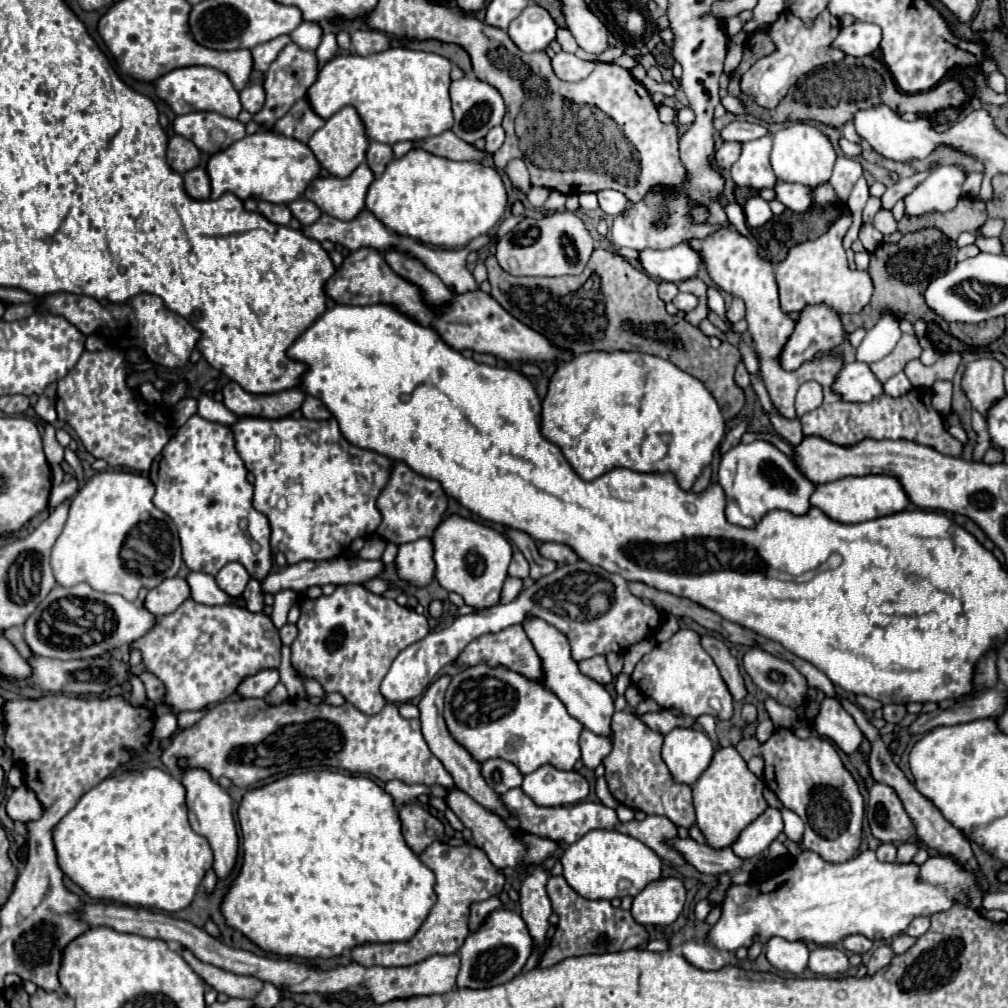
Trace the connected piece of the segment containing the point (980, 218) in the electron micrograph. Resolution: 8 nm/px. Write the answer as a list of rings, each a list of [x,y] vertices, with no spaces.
[[[962,197],[958,205],[946,213],[926,213],[920,217],[904,215],[898,221],[898,239],[906,233],[918,231],[922,227],[938,227],[948,239],[958,239],[960,233],[970,231],[974,233],[978,227],[982,227],[988,219],[986,205],[976,197]]]

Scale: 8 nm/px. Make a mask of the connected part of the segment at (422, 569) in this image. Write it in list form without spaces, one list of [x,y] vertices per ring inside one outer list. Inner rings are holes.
[[[418,539],[398,547],[398,575],[414,585],[428,585],[434,575],[434,543],[432,539]]]

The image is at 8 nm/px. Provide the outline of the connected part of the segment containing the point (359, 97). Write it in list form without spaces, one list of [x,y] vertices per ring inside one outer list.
[[[402,47],[368,57],[336,55],[322,67],[318,81],[308,91],[308,99],[322,119],[330,119],[346,105],[356,107],[372,141],[388,145],[416,141],[440,135],[454,125],[448,97],[450,71],[452,63],[446,57]]]

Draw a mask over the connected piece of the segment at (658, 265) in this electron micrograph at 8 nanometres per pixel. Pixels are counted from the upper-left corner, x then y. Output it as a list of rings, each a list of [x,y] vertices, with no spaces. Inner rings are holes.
[[[680,243],[678,247],[664,249],[664,251],[642,251],[640,263],[650,277],[678,283],[696,277],[704,261],[698,251],[694,251],[686,243]]]

